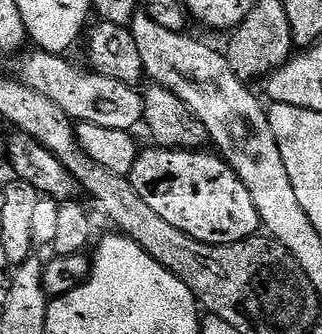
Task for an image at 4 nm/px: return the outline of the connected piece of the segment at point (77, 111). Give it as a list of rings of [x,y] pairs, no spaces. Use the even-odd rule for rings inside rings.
[[[25,50],[19,56],[19,81],[42,93],[42,97],[50,97],[50,101],[54,101],[54,105],[58,105],[58,109],[66,112],[77,124],[93,123],[102,125],[102,129],[118,129],[129,133],[135,132],[135,127],[139,128],[143,124],[144,97],[137,88],[122,85],[122,81],[113,81],[110,77],[102,77],[91,69],[83,71],[82,68],[75,67],[63,54],[31,50]]]

